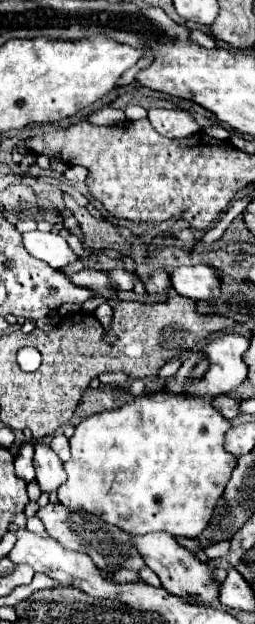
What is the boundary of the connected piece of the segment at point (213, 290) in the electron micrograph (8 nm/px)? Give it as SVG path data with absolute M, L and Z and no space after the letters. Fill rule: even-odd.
M210 265L178 267L170 275L178 295L194 301L210 301L220 295L220 277Z

